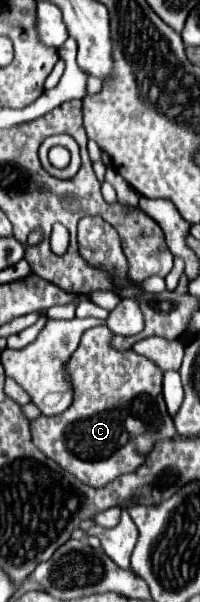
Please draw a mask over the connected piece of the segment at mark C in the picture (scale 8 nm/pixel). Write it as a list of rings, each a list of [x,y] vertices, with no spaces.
[[[106,326],[90,328],[80,340],[78,350],[68,362],[70,378],[74,384],[74,402],[68,410],[58,416],[40,416],[30,422],[32,442],[52,460],[56,460],[64,470],[74,474],[88,486],[102,488],[114,478],[136,470],[146,454],[154,448],[156,442],[176,436],[172,416],[166,410],[162,398],[162,370],[152,364],[148,358],[134,354],[132,350],[118,352],[110,342],[114,334]]]

